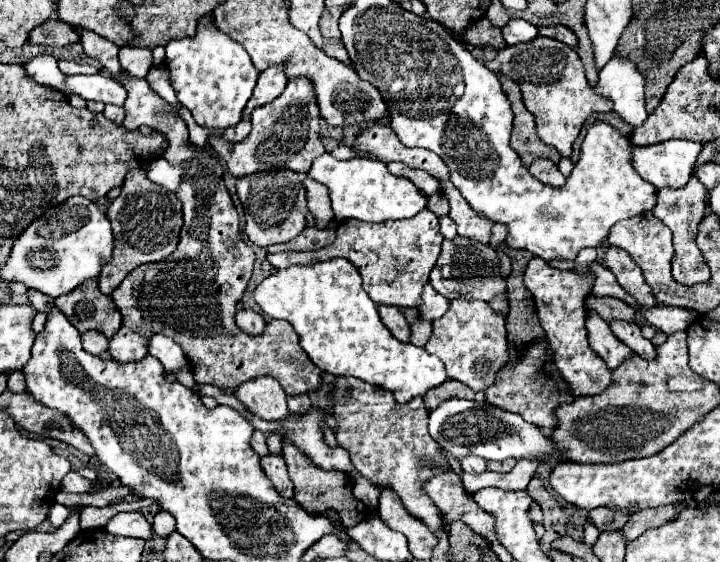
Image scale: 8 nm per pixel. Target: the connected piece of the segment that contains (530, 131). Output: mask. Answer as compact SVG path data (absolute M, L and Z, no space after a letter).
M500 76L502 88L506 90L506 96L512 104L514 110L514 130L512 130L512 138L510 138L510 146L516 150L516 154L520 156L522 164L526 164L526 168L538 160L538 158L548 158L554 164L560 162L560 154L556 148L550 148L548 144L544 144L538 134L536 134L536 124L534 124L534 116L526 110L518 84L514 84L510 78Z

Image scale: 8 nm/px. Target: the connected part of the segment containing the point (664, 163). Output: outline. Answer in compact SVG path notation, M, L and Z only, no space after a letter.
M667 140L650 146L630 144L630 150L634 170L656 190L662 190L686 186L696 158L702 152L702 144L688 140Z

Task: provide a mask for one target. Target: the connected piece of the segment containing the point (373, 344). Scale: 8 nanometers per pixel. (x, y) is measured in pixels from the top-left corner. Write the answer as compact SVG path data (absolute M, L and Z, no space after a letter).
M332 258L310 266L290 266L286 270L278 270L256 286L254 300L270 318L288 320L294 326L302 350L318 368L334 376L356 376L364 382L380 386L392 392L400 404L406 404L414 398L424 398L428 390L448 380L444 364L436 356L428 354L424 348L404 344L390 336L390 330L382 324L378 316L378 306L362 288L360 272L354 268L354 264L346 262L344 258Z

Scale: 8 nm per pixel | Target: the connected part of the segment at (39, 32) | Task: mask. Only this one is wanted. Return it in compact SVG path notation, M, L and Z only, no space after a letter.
M46 20L42 26L34 28L28 38L30 44L44 44L44 46L68 46L78 42L78 34L72 26L66 26L62 20Z

